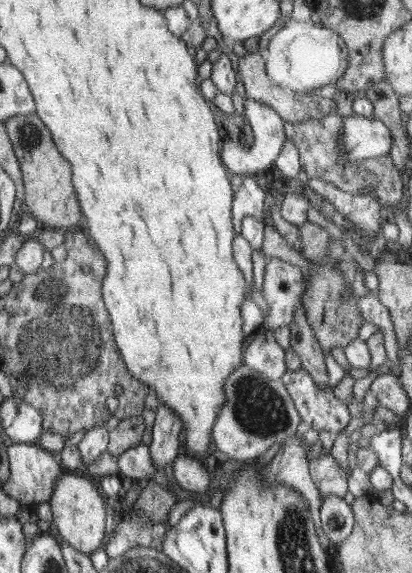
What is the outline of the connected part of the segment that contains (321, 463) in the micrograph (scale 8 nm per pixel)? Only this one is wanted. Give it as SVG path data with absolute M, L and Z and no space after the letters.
M331 453L309 461L308 468L320 497L324 500L328 495L344 496L348 490L348 475L338 464Z

